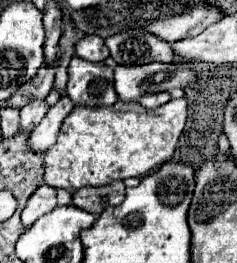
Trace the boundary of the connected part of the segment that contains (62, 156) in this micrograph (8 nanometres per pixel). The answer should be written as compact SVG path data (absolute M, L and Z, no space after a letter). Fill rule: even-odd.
M186 98L170 100L168 104L156 110L142 110L142 112L138 112L138 102L132 104L116 102L114 106L100 106L100 108L74 106L74 110L62 122L58 142L44 152L44 160L46 160L44 182L52 188L64 188L76 192L82 186L104 186L114 180L148 174L150 170L158 168L160 164L172 158L178 146L178 138L186 124L186 106L188 106Z

